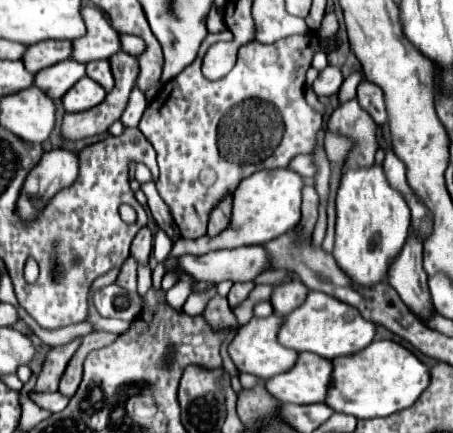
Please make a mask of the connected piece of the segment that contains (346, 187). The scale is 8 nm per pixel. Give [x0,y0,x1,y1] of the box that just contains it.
[332,166,410,288]

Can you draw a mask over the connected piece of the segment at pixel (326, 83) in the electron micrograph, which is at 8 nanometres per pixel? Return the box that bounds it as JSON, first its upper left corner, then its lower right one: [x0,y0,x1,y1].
[312,66,342,96]

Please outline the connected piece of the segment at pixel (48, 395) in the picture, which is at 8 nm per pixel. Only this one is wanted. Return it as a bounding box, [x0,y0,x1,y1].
[34,392,68,412]

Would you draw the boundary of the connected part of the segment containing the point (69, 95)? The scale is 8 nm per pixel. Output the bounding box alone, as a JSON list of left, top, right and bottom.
[62,76,106,112]

